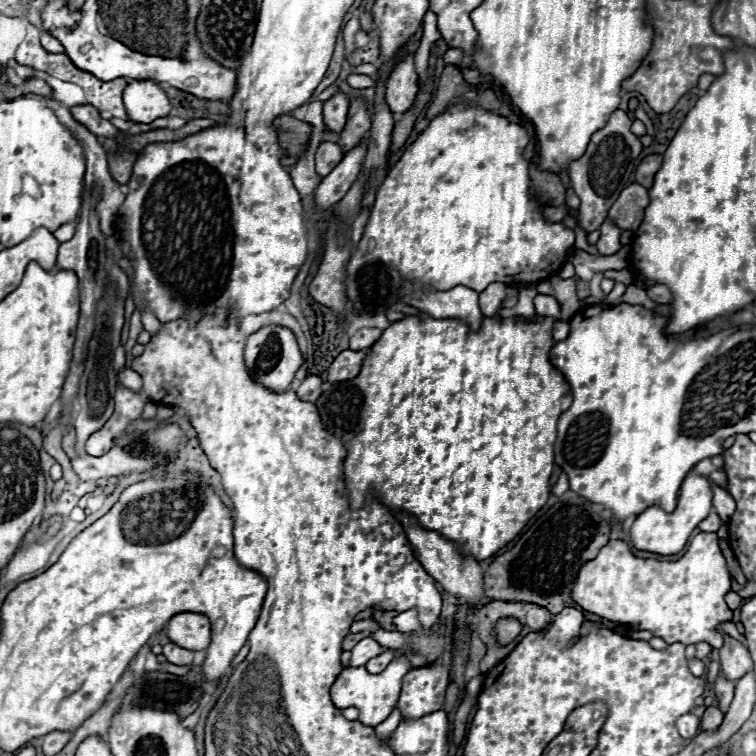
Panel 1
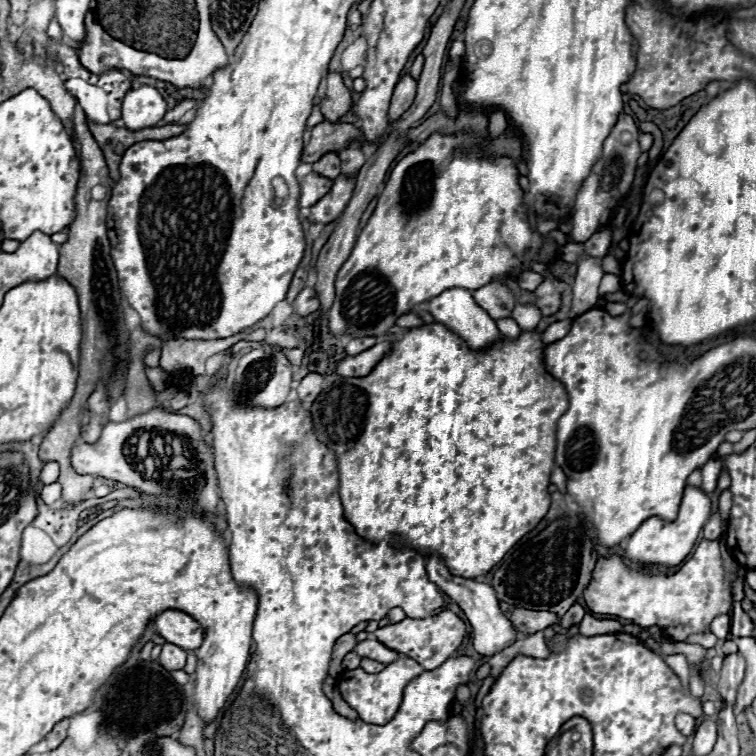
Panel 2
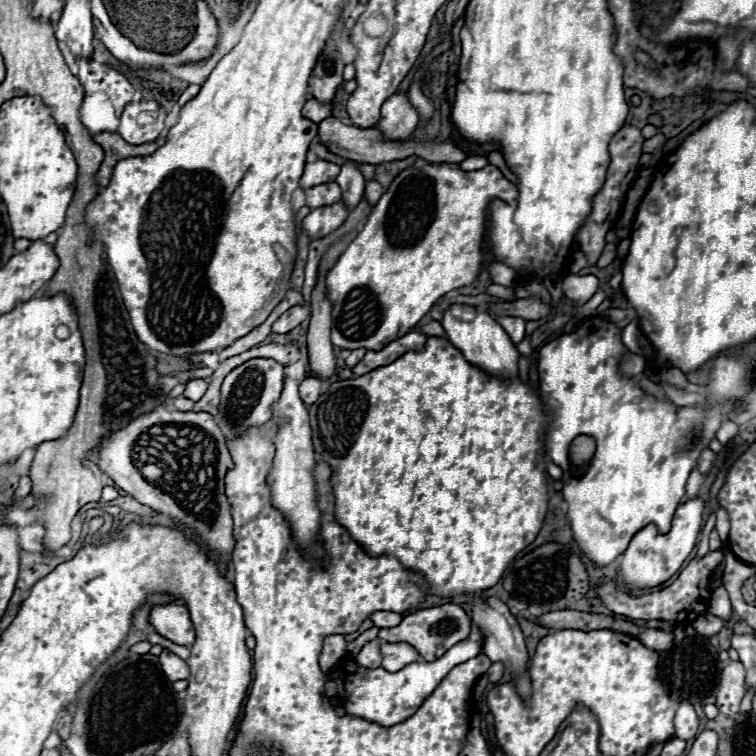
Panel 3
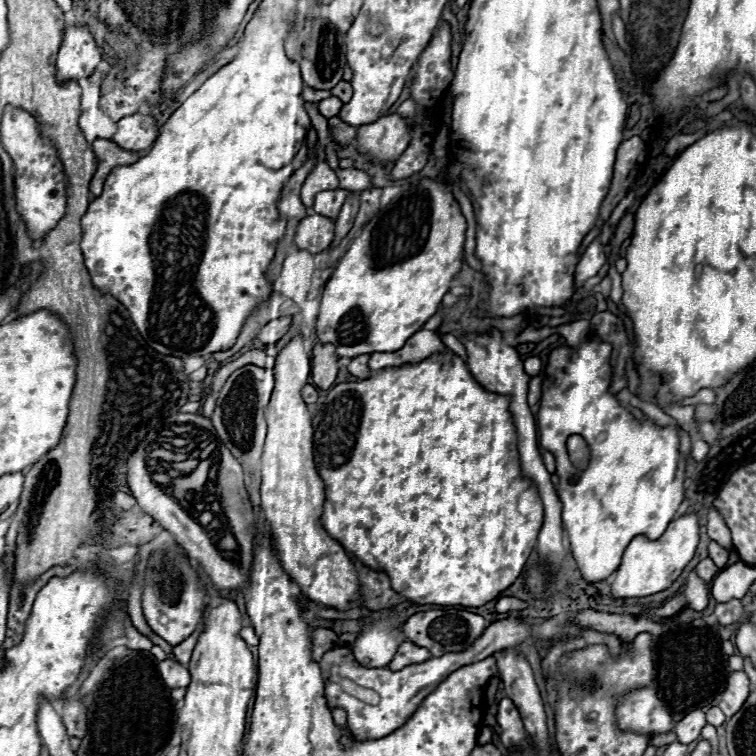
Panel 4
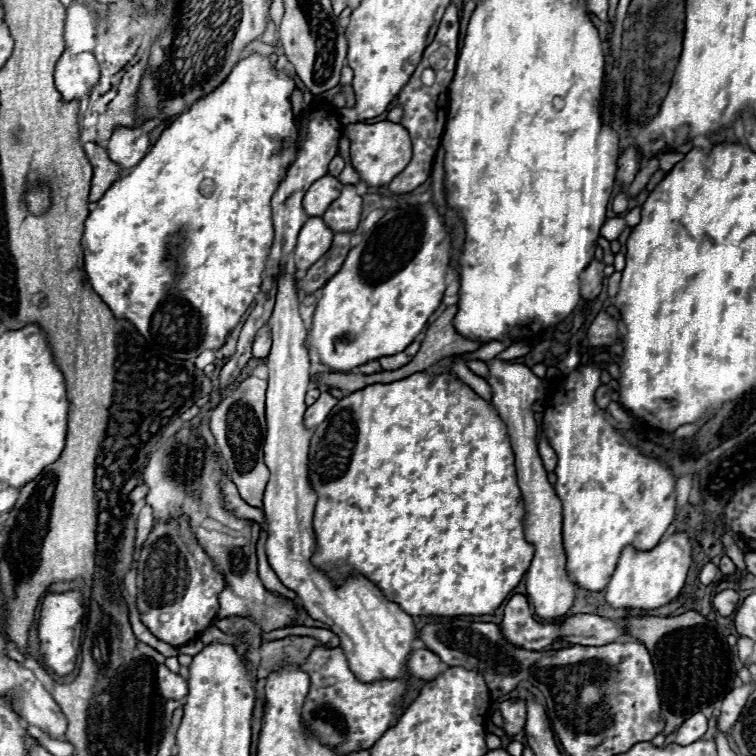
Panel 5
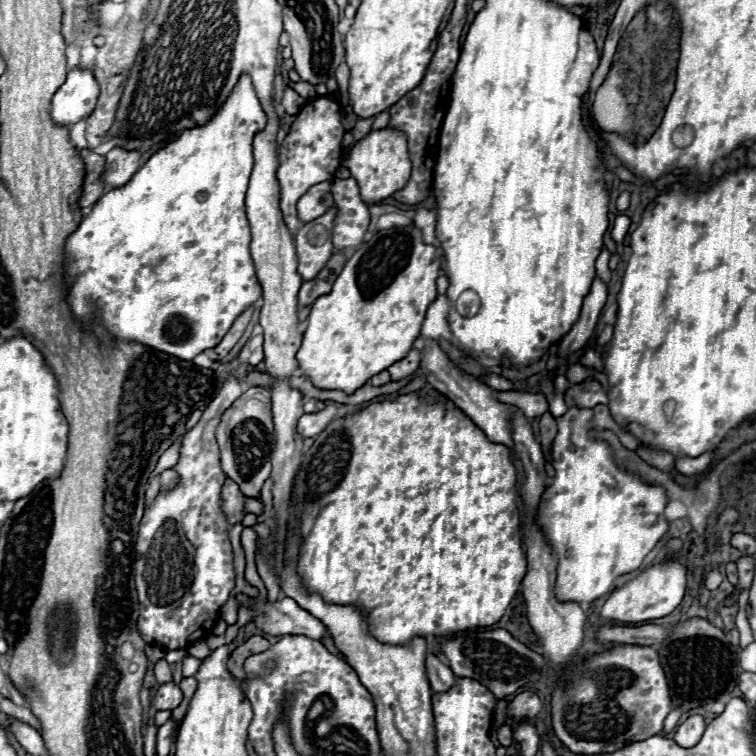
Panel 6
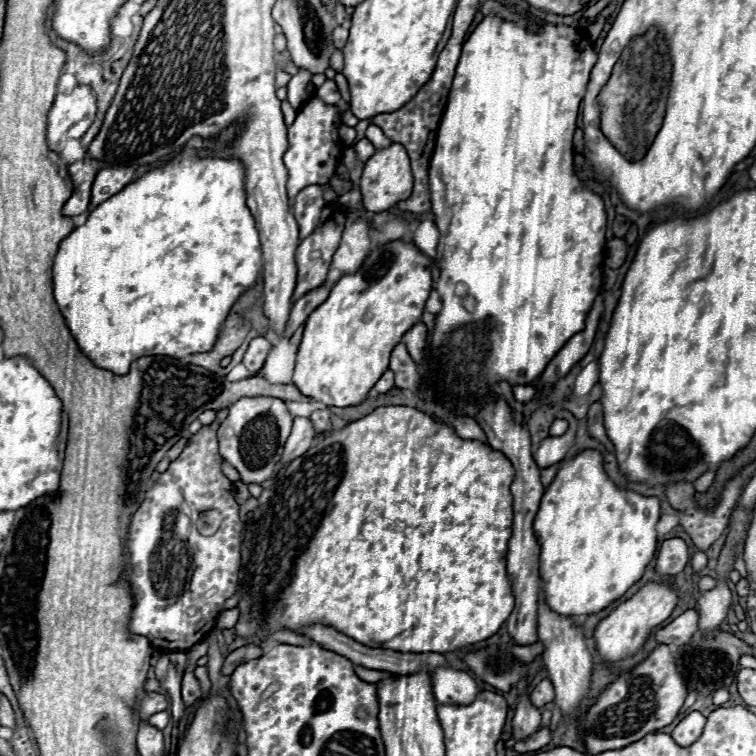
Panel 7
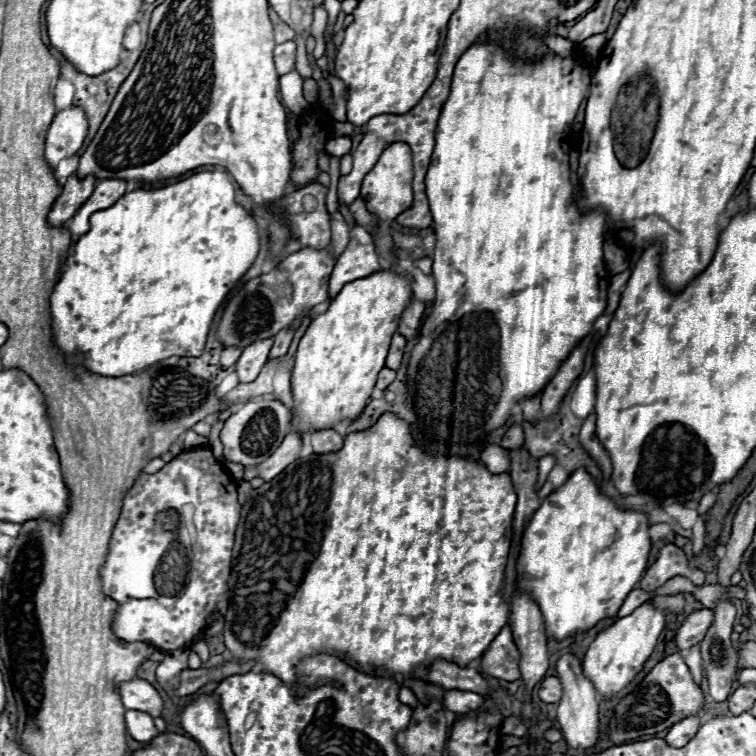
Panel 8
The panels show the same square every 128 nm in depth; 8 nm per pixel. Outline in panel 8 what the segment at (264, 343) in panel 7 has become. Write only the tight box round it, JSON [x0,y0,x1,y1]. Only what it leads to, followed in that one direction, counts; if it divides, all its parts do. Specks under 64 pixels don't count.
[236,340,274,382]

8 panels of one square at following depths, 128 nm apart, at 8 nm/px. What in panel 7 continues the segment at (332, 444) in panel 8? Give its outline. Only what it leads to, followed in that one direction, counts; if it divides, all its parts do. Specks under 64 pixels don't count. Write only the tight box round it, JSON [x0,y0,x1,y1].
[310,408,332,434]

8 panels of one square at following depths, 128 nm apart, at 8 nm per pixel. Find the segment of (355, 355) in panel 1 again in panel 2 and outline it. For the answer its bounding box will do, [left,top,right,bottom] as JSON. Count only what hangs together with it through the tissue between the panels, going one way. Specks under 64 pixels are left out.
[336,340,392,378]

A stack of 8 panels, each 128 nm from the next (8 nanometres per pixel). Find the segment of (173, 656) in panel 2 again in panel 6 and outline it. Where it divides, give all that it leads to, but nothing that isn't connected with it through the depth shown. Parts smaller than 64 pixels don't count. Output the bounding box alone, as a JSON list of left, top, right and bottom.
[152,682,182,710]

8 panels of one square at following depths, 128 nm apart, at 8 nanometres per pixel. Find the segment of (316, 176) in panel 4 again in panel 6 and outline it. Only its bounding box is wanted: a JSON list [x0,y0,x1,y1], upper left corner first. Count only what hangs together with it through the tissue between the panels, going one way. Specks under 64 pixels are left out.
[298,182,334,224]

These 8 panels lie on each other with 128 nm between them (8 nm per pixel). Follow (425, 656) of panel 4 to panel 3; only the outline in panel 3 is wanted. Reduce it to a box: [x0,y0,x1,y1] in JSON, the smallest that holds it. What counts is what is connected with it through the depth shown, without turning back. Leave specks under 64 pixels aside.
[382,642,420,672]

